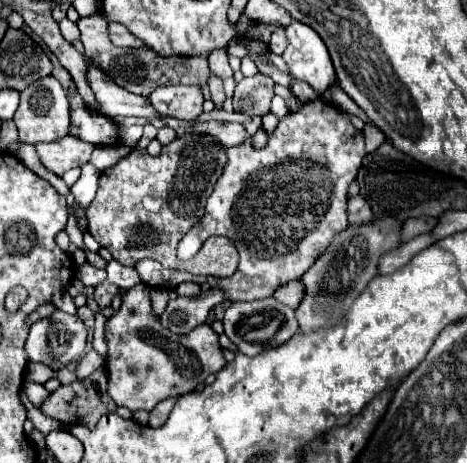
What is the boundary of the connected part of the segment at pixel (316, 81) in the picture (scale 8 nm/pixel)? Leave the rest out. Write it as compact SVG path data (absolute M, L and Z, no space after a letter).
M291 22L285 32L287 48L283 52L283 60L291 74L307 82L317 94L323 94L337 80L327 46L323 46L323 40L315 30L301 22Z

